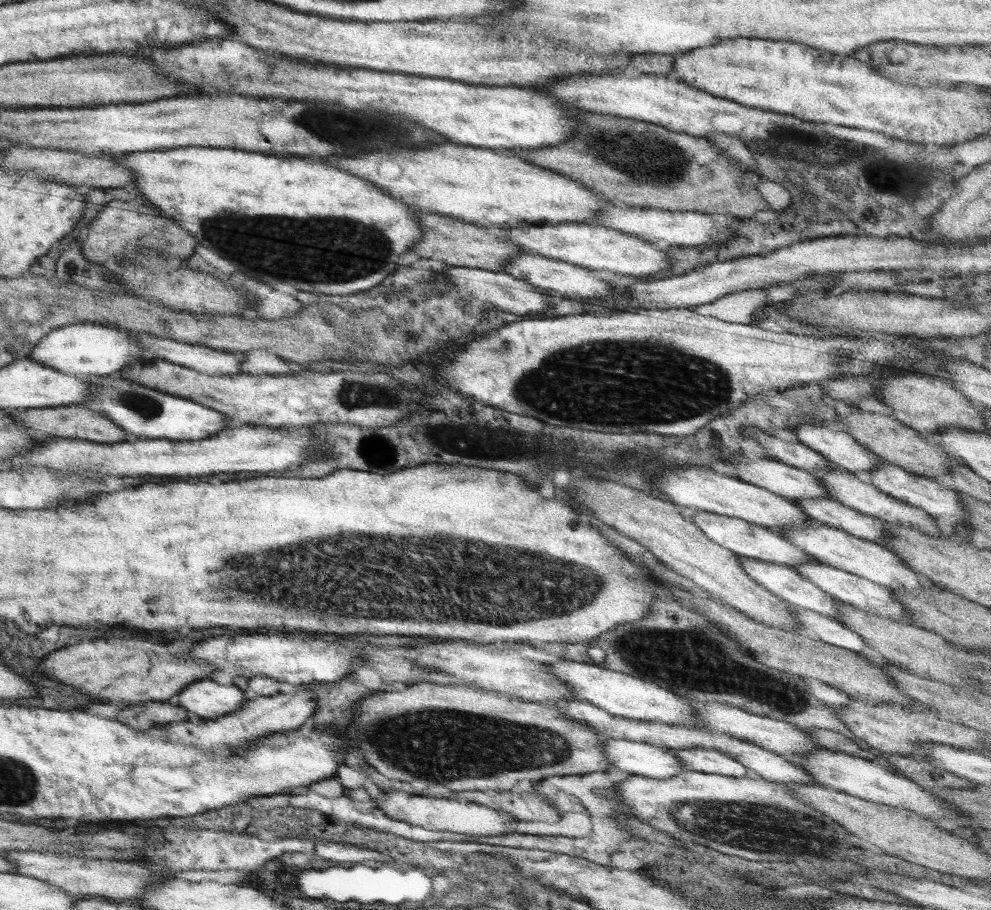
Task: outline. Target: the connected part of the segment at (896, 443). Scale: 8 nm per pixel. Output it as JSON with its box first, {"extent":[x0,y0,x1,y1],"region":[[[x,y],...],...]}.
{"extent":[837,412,958,478],"region":[[[860,412],[860,414],[853,413],[842,418],[837,417],[837,420],[846,424],[846,433],[852,435],[860,444],[868,447],[871,452],[880,456],[885,462],[894,464],[908,472],[934,478],[948,474],[948,470],[952,468],[953,464],[958,464],[948,457],[940,445],[930,446],[923,433],[910,428],[910,426],[905,426],[894,417],[872,414],[872,412]]]}

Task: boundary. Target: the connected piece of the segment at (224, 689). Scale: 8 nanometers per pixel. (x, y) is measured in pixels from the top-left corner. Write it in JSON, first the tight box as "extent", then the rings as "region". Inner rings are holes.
{"extent":[177,678,248,719],"region":[[[212,678],[191,683],[177,695],[180,706],[205,719],[232,714],[248,699],[238,686],[218,684]]]}

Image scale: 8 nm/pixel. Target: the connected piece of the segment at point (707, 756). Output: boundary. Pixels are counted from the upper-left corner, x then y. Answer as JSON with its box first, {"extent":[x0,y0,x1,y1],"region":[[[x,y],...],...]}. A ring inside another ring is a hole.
{"extent":[674,748,748,777],"region":[[[714,748],[676,749],[674,753],[688,770],[733,777],[742,777],[748,772],[747,766]]]}

